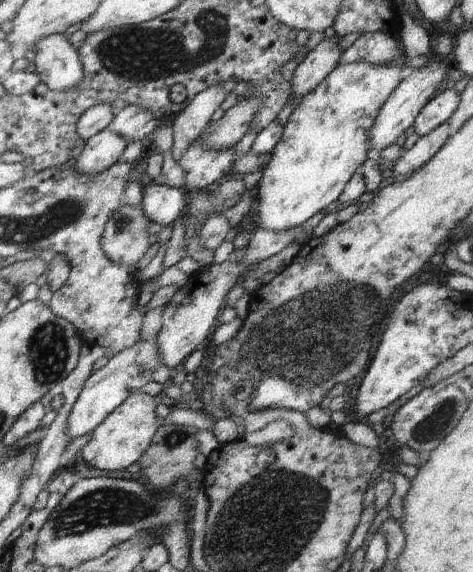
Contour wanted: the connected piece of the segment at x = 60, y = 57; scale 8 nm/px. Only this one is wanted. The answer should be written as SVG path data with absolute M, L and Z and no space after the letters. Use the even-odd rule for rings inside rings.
M63 33L47 35L30 51L36 72L49 88L70 91L86 82L79 50Z

